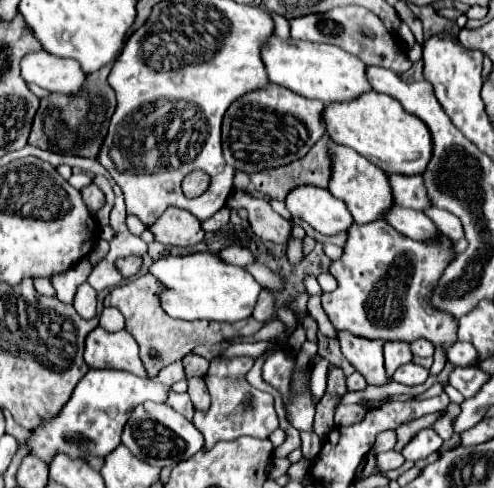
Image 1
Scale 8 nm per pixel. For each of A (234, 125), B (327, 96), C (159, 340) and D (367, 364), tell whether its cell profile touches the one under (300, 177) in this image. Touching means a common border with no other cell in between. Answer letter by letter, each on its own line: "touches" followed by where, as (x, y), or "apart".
A: touches (290, 162)
B: apart
C: apart
D: apart

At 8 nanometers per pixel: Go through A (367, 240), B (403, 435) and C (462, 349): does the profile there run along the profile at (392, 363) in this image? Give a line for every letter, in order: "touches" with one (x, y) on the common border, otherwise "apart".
A: touches (397, 340)
B: apart
C: apart

